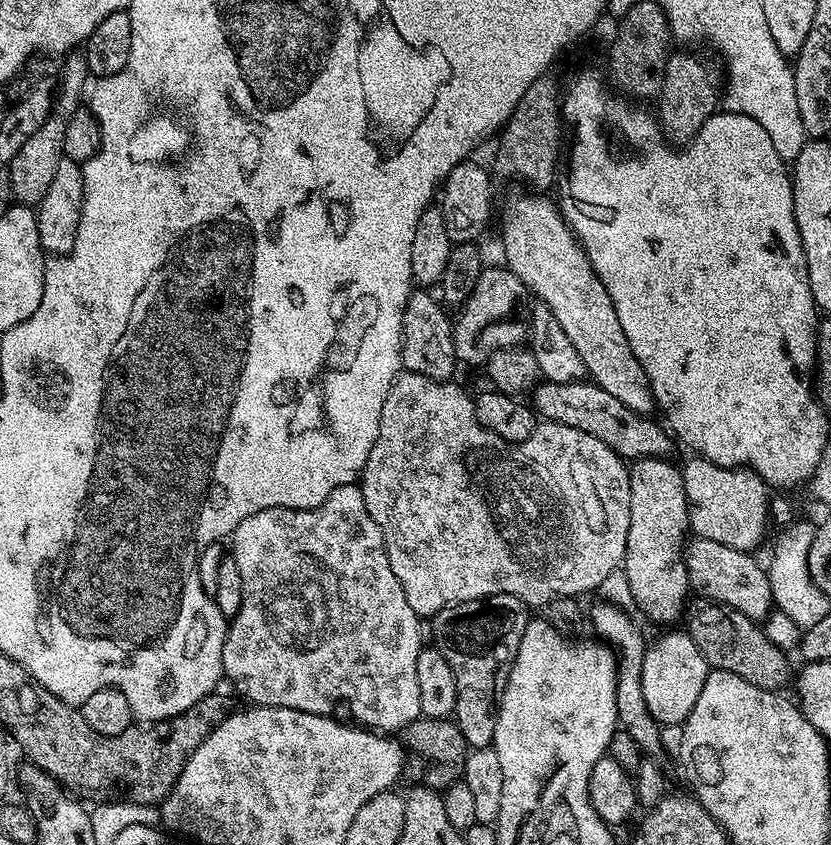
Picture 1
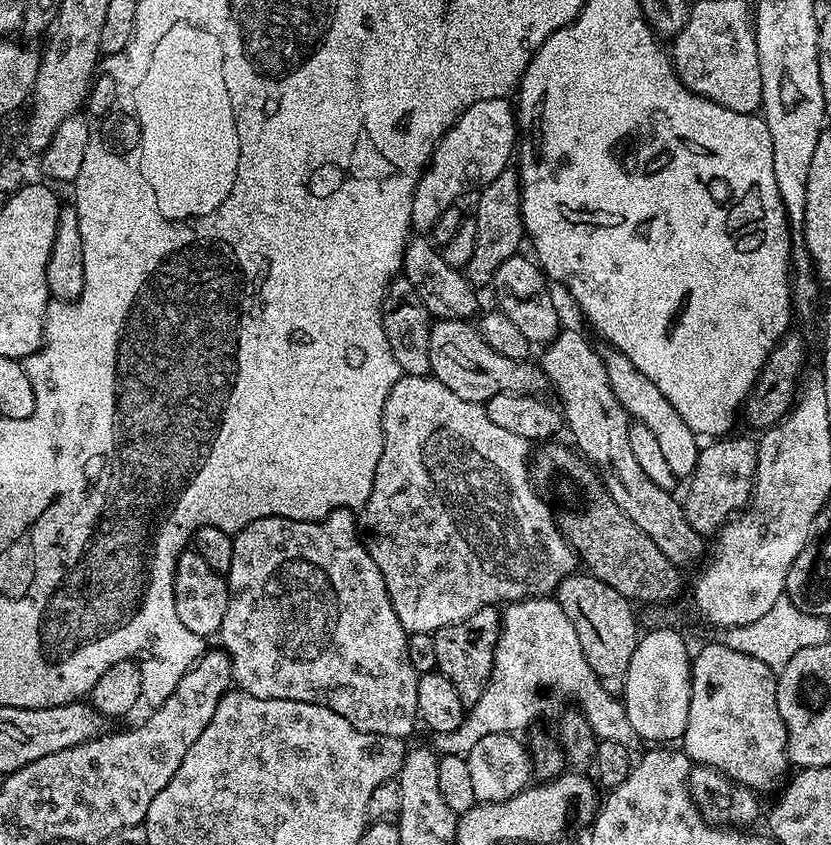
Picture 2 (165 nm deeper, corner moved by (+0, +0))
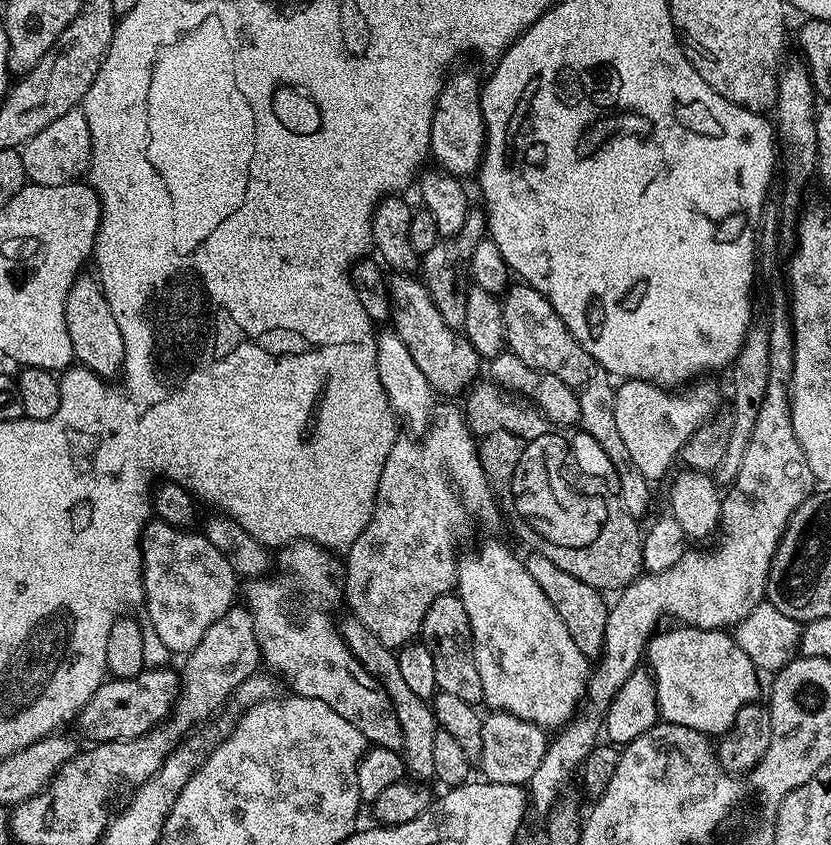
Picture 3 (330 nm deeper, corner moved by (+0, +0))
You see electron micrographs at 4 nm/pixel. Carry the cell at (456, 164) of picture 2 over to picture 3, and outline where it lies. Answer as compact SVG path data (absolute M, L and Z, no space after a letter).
M455 72L445 79L436 99L428 146L431 159L436 159L443 171L457 178L468 178L471 172L473 175L479 169L484 156L485 130L480 105L482 80L472 72Z

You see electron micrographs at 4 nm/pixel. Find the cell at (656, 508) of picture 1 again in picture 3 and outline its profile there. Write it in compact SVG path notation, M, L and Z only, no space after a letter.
M624 380L622 386L616 388L614 422L622 434L626 450L630 450L632 465L650 482L662 479L667 474L668 467L677 463L690 434L694 434L706 418L717 415L719 390L712 384L700 383L704 382L693 383L685 396L675 396L675 391L645 380Z

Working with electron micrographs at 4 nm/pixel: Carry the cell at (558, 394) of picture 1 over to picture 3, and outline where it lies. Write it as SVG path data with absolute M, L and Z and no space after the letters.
M392 274L387 277L388 298L392 301L391 327L406 342L414 366L426 374L435 393L465 393L482 372L482 358L465 338L463 331L450 327L442 318L438 306L429 296L427 287L412 274Z

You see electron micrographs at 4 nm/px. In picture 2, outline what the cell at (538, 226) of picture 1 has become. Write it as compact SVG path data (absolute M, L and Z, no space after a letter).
M611 346L605 349L602 357L606 366L606 378L610 378L610 390L614 390L614 398L618 398L618 402L635 423L646 426L646 430L652 431L654 438L658 438L658 446L674 475L678 478L691 476L701 449L696 432L690 430L686 422L682 422L678 410L674 410L670 402L666 402L662 390L658 390L658 386L654 386L654 382L650 382L650 378L646 378L646 374L642 374L642 370L638 370L634 362L626 358L626 354Z

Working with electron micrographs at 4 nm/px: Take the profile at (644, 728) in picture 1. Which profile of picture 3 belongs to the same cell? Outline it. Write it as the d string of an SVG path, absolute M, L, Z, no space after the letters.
M532 554L532 557L527 557L526 563L530 570L530 578L534 578L534 582L538 582L542 589L542 594L550 598L550 606L554 606L562 622L566 622L566 630L570 630L570 638L574 638L578 650L582 650L582 654L590 662L599 660L600 655L604 653L606 622L610 607L605 593L594 586L586 586L586 582L578 582L574 574L566 574L566 570L554 566L554 562L550 562L550 558L545 556Z

